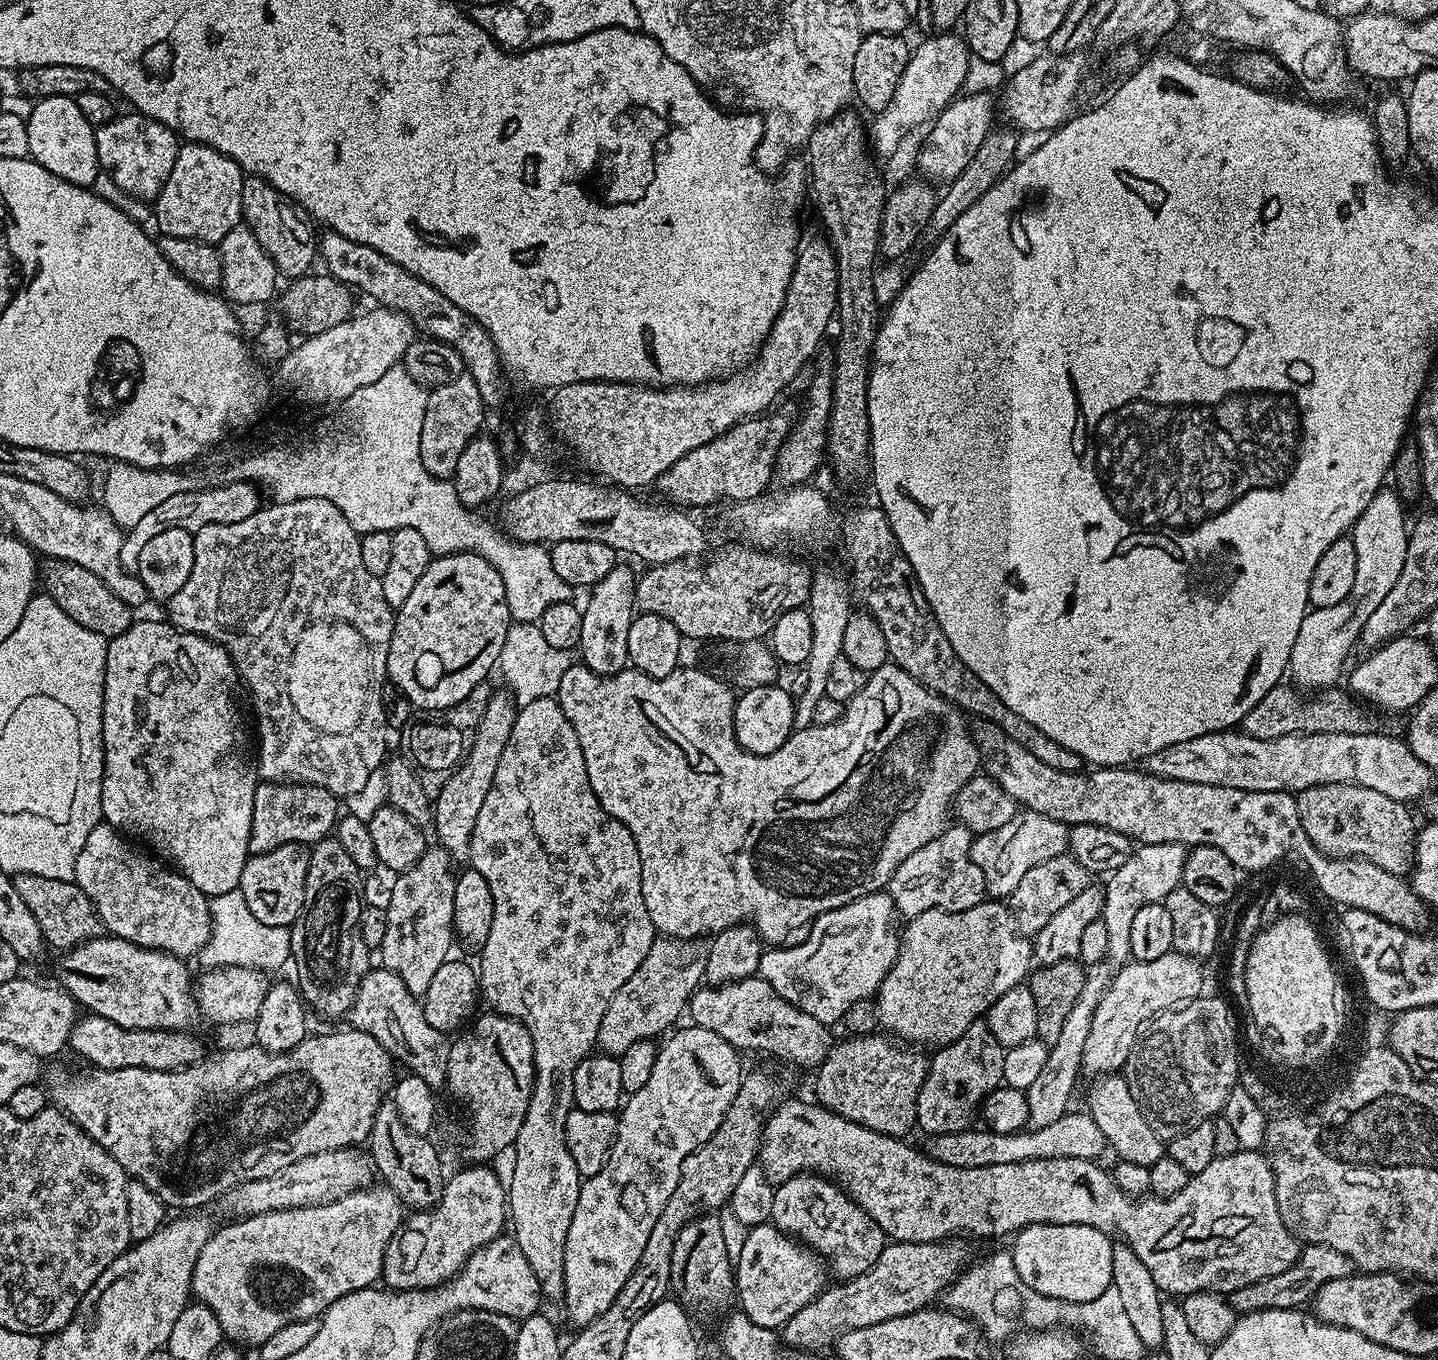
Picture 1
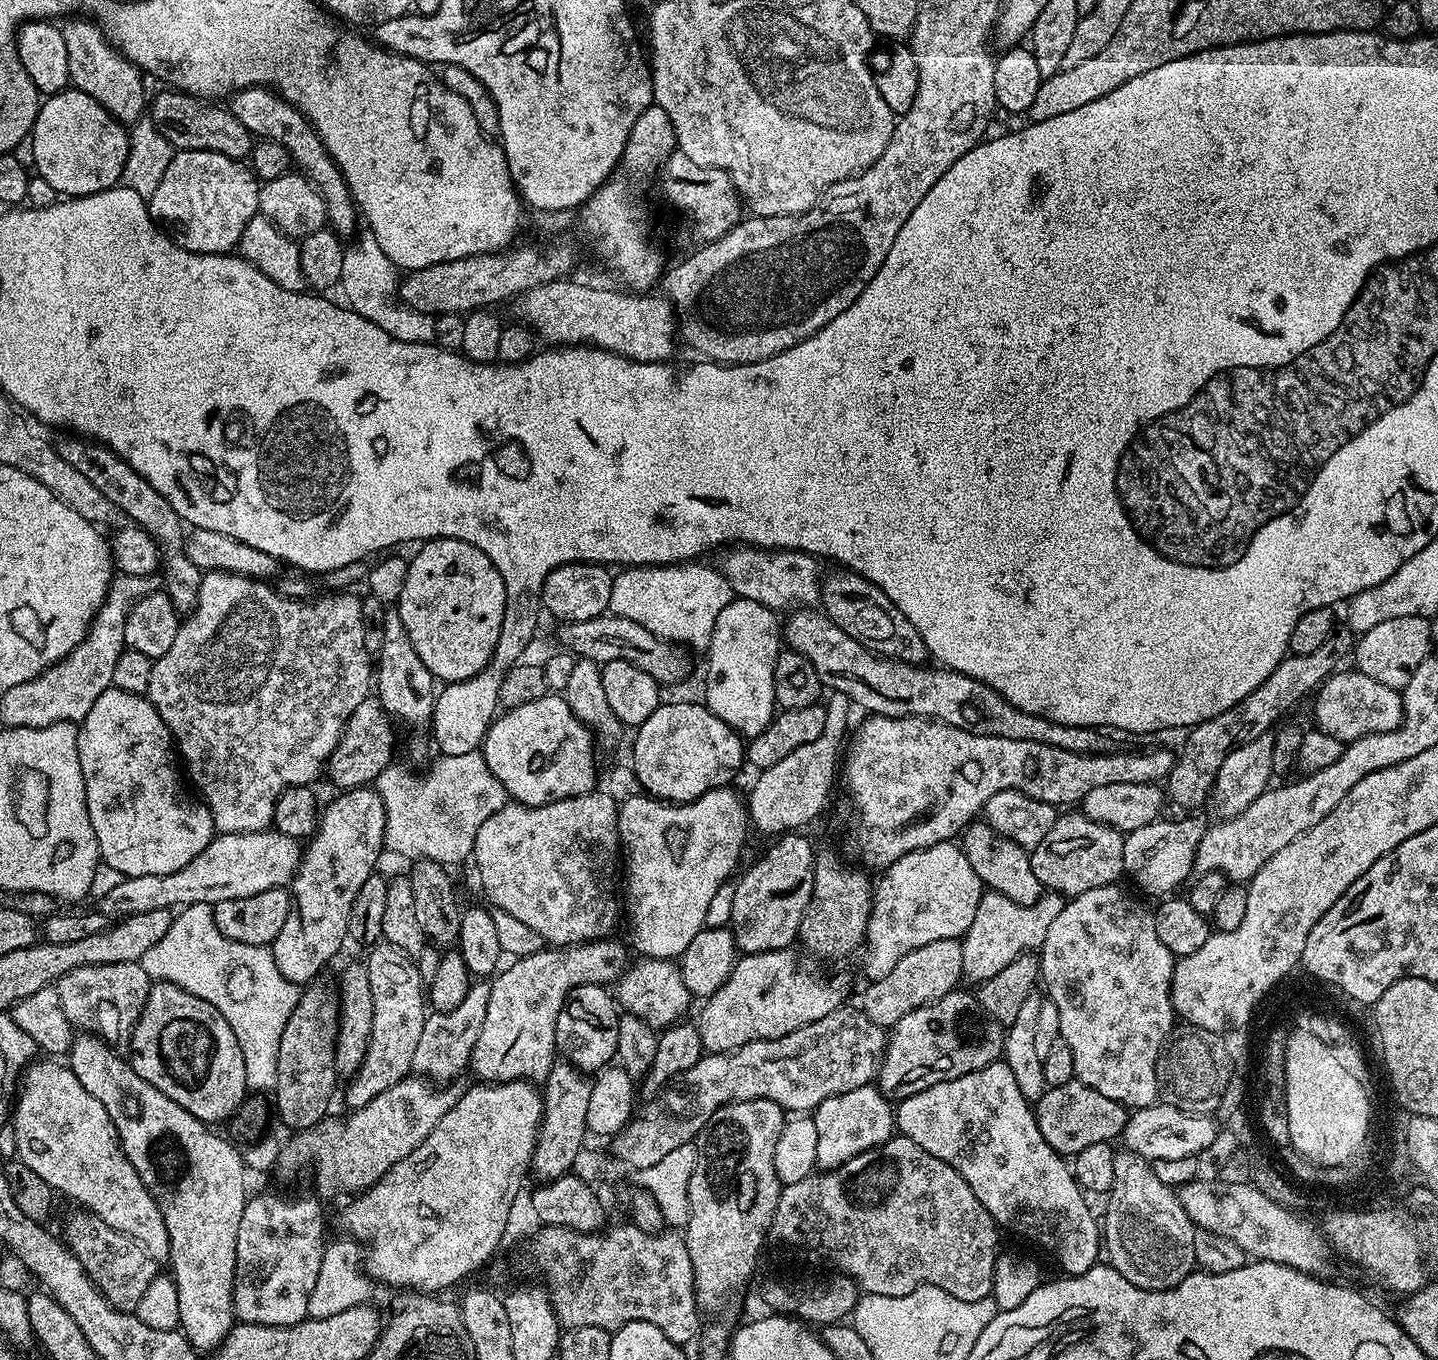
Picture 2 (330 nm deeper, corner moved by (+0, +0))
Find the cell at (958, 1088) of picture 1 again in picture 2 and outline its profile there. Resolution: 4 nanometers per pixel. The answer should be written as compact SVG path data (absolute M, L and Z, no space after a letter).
M1003 1059L994 1061L990 1066L982 1066L982 1070L974 1070L970 1074L962 1074L962 1078L938 1082L938 1086L930 1086L910 1098L899 1101L894 1108L894 1124L898 1129L899 1135L910 1138L910 1142L918 1142L918 1146L922 1146L922 1150L926 1150L926 1154L934 1154L934 1158L954 1166L954 1170L958 1170L958 1174L962 1174L962 1178L970 1186L970 1190L974 1190L978 1202L982 1202L982 1206L986 1206L986 1210L994 1217L997 1225L1001 1229L1009 1228L1010 1231L1017 1232L1020 1236L1025 1236L1030 1243L1037 1244L1044 1252L1049 1252L1060 1263L1061 1273L1070 1276L1081 1276L1086 1274L1086 1270L1096 1267L1102 1256L1101 1221L1098 1219L1097 1213L1095 1216L1088 1209L1088 1204L1084 1201L1086 1199L1085 1193L1082 1191L1075 1176L1072 1175L1069 1161L1065 1157L1059 1156L1048 1145L1046 1138L1042 1138L1042 1130L1038 1130L1038 1122L1036 1121L1033 1105L1024 1097L1022 1090L1018 1090L1018 1081L1015 1080L1013 1072L1010 1071L1010 1066L1005 1064Z

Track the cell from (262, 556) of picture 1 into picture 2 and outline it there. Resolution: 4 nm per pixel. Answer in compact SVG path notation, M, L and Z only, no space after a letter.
M204 572L200 577L196 608L181 623L170 650L153 659L150 670L150 686L146 693L148 701L155 706L162 722L166 722L171 730L179 755L188 759L187 775L190 780L192 775L197 788L195 791L207 804L217 833L269 831L273 827L274 806L281 794L287 788L315 785L315 780L322 776L333 750L338 746L350 714L358 707L358 702L368 697L374 684L374 664L363 646L363 616L359 595L351 596L351 591L336 590L330 594L333 596L293 598L284 595L273 585L272 589L268 584L271 583L255 576L242 576L239 572Z

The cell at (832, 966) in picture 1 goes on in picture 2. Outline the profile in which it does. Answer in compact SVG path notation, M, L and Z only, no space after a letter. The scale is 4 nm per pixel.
M956 842L935 844L914 850L890 867L883 869L884 876L874 884L872 913L868 919L868 977L869 981L886 978L899 959L918 946L939 940L960 940L970 930L978 902L986 891L974 874L970 858Z

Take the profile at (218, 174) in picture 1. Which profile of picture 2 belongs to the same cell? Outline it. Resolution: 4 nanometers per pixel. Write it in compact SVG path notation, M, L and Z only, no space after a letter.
M210 150L177 151L150 199L150 211L161 225L171 229L186 250L228 254L239 245L246 222L259 213L260 185L247 163L226 154Z

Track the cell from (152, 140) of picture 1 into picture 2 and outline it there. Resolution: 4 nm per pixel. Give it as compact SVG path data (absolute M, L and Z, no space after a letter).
M68 18L63 21L66 54L70 57L71 87L90 94L101 106L125 126L136 124L146 116L149 93L144 93L145 73L127 60L119 48L104 34L104 29L92 18Z

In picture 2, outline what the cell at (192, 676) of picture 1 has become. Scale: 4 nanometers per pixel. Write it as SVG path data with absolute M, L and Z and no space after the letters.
M115 686L107 688L98 694L94 706L90 706L90 714L79 721L78 762L82 766L86 786L86 810L98 838L101 861L120 872L116 874L121 877L174 874L198 858L198 854L202 854L213 836L217 835L216 824L212 821L207 804L184 789L185 777L176 760L178 752L174 747L172 732L166 722L162 722L147 695L127 692Z

